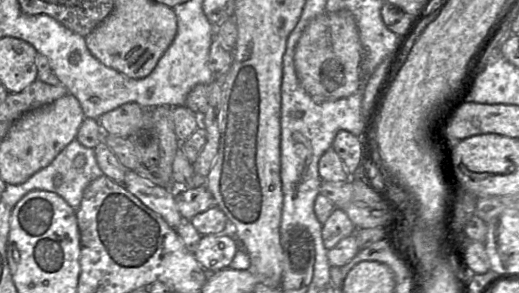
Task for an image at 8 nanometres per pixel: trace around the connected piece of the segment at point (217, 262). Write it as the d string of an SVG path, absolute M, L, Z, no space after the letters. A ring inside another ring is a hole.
M224 232L202 236L193 255L208 273L214 273L229 267L238 249L234 236Z

